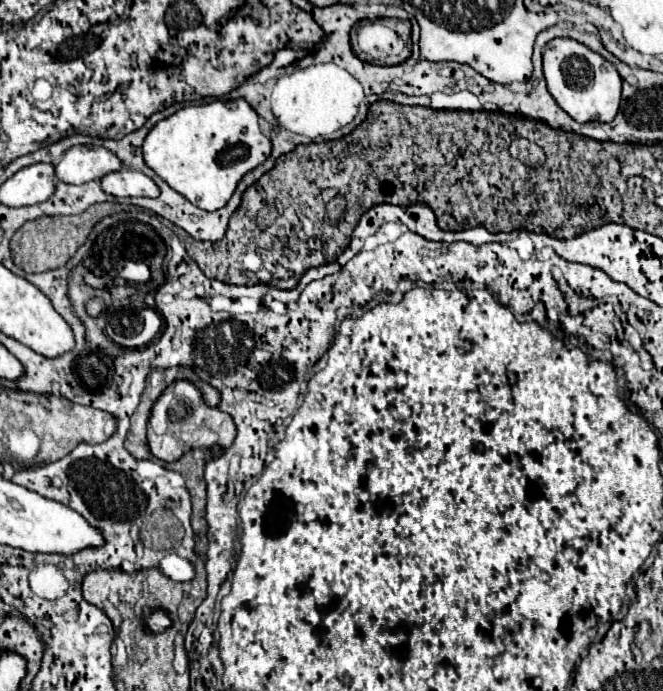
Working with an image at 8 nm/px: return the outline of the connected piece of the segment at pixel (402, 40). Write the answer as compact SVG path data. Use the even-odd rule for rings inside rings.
M378 18L378 20L366 22L362 26L366 26L366 28L360 32L358 46L376 64L392 66L392 64L404 62L410 56L412 24L408 20Z

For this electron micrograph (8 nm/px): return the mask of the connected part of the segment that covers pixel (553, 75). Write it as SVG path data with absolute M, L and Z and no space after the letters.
M554 38L544 48L544 78L558 106L576 122L612 122L622 92L622 78L602 56L570 38Z

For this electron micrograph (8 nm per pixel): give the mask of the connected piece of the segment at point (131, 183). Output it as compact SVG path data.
M118 170L112 174L106 174L102 178L102 190L106 194L112 194L116 198L128 198L128 196L146 196L146 198L158 198L158 186L152 178L148 178L142 172L136 170Z

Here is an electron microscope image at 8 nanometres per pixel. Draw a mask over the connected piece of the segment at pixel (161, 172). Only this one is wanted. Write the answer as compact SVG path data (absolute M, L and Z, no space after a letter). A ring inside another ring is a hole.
M242 98L180 108L150 130L142 146L144 162L192 204L214 212L228 204L242 176L264 164L272 152L258 120L258 112Z

